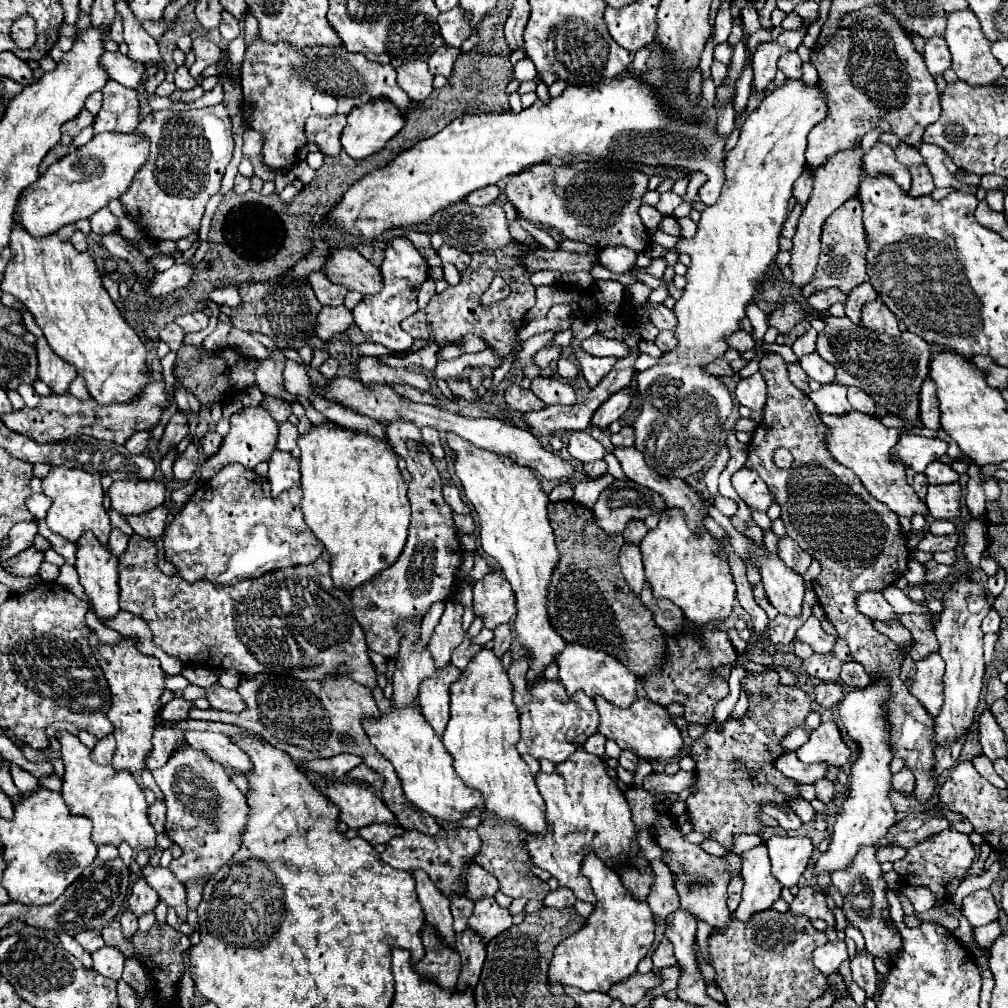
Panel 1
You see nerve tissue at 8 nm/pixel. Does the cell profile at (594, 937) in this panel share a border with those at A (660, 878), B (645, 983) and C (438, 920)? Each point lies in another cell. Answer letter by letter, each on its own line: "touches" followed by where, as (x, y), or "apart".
A: touches (651, 909)
B: touches (619, 981)
C: apart

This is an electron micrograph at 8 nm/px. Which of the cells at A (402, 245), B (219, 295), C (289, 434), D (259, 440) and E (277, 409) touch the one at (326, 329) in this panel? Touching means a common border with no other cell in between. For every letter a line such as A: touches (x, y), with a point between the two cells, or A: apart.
A: touches (353, 317)
B: apart
C: apart
D: apart
E: apart

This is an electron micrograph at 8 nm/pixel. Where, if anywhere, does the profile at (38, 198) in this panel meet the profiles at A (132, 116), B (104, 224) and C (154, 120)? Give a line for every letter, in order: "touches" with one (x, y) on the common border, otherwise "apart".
A: touches (116, 131)
B: touches (97, 211)
C: touches (144, 162)

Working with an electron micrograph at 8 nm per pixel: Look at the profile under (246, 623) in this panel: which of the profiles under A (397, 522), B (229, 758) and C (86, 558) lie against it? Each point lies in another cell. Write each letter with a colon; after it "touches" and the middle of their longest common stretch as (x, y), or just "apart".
A: touches (337, 586)
B: apart
C: touches (118, 584)

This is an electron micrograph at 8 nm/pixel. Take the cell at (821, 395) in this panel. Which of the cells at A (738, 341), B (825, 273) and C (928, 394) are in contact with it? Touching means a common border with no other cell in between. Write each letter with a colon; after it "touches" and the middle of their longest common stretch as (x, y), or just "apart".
A: apart
B: apart
C: apart

